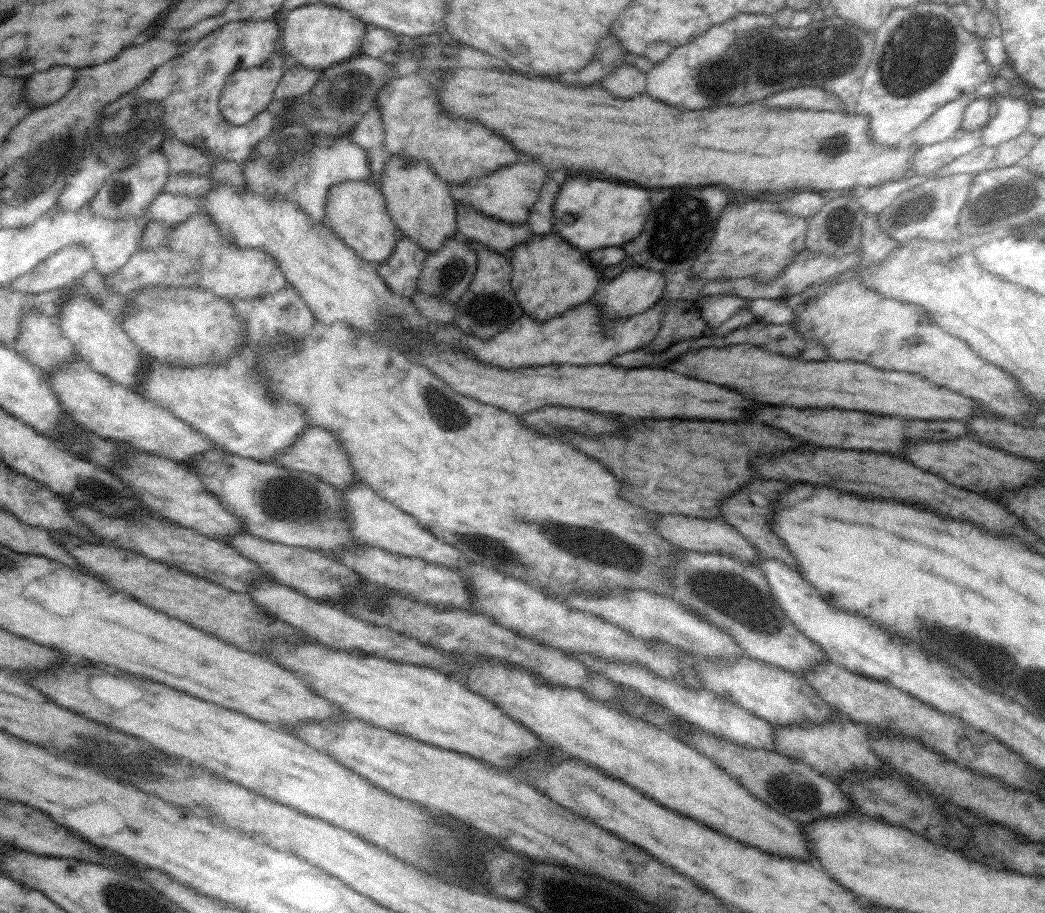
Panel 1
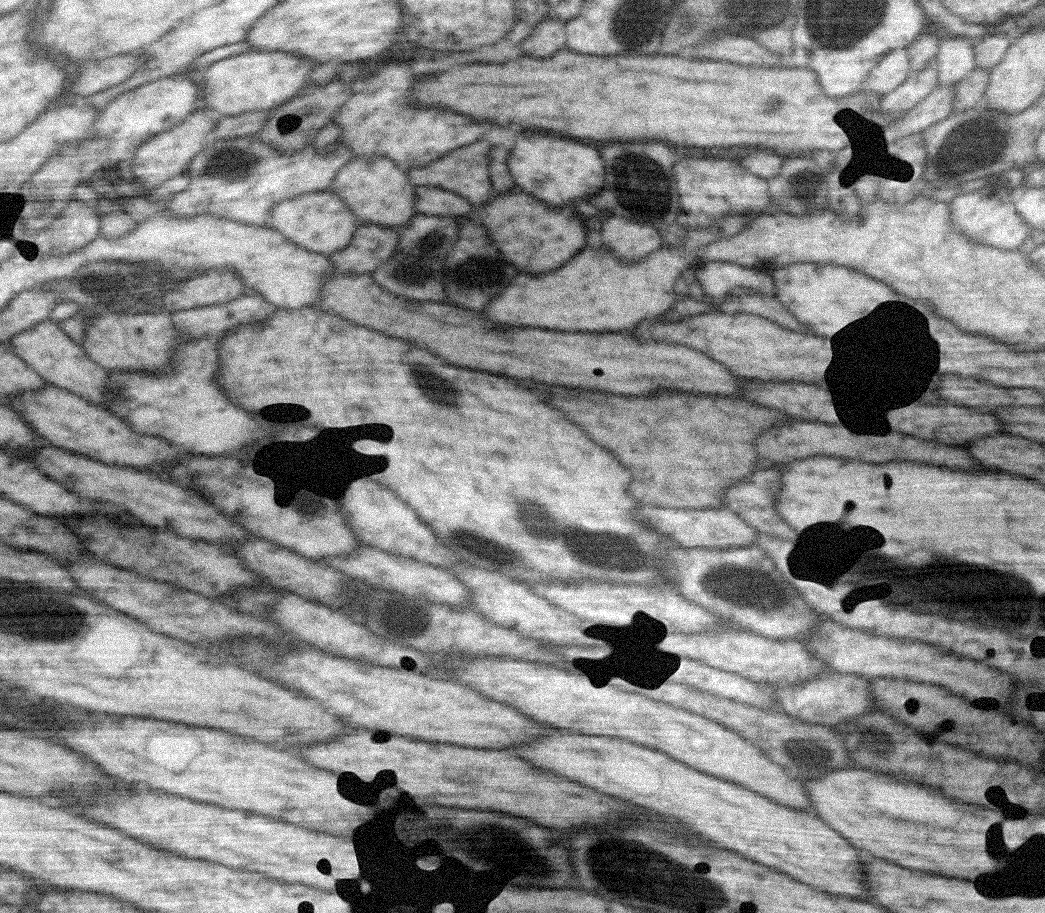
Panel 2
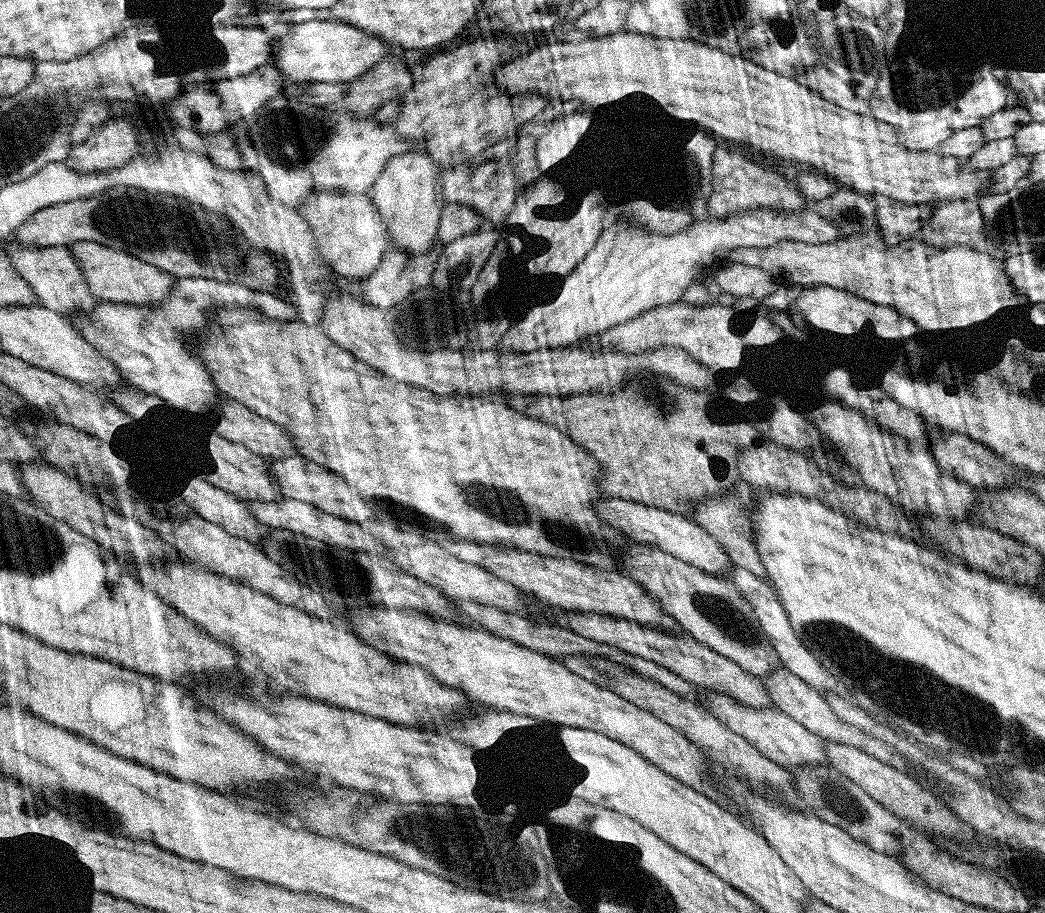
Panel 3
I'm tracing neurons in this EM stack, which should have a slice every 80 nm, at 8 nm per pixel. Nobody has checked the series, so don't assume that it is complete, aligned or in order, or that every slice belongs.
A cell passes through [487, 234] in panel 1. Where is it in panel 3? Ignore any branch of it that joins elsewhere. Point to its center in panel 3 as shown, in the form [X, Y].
[452, 224]

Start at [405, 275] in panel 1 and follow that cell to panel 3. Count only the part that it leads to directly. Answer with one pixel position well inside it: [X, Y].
[395, 277]

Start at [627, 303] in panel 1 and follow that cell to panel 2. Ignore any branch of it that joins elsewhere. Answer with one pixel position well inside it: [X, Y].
[626, 240]

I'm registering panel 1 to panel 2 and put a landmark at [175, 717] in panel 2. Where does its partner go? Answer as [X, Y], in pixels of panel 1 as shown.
[116, 662]

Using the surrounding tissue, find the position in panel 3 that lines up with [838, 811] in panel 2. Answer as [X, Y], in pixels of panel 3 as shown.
[807, 856]

